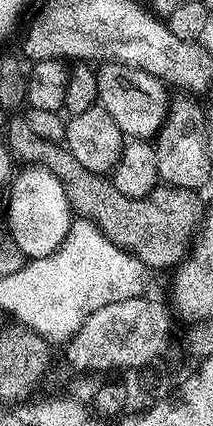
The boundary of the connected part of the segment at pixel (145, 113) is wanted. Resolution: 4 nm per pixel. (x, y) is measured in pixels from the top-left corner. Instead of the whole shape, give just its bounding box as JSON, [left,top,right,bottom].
[96,62,170,140]

